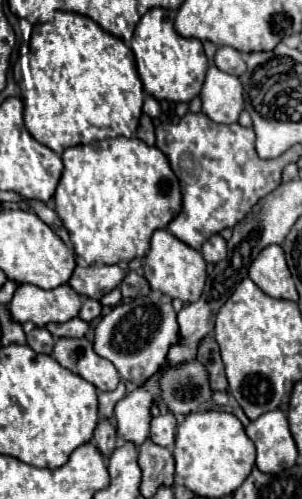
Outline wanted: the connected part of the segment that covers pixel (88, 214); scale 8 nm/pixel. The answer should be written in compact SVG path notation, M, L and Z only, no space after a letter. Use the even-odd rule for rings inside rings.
M114 138L86 146L72 146L64 150L62 162L64 172L54 194L54 210L70 232L76 254L88 264L126 264L134 258L144 258L150 248L152 234L166 228L180 214L182 188L178 176L170 168L164 152L138 138Z

